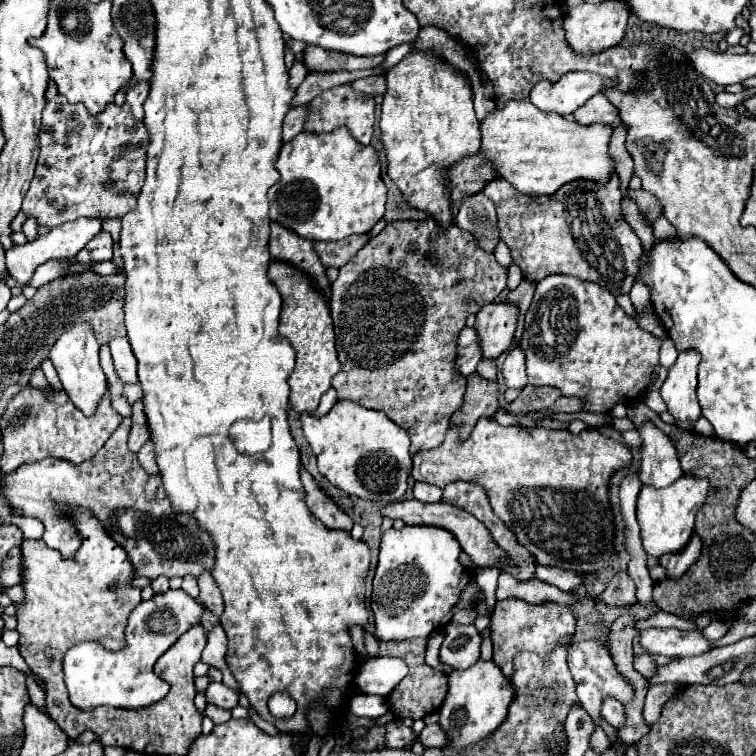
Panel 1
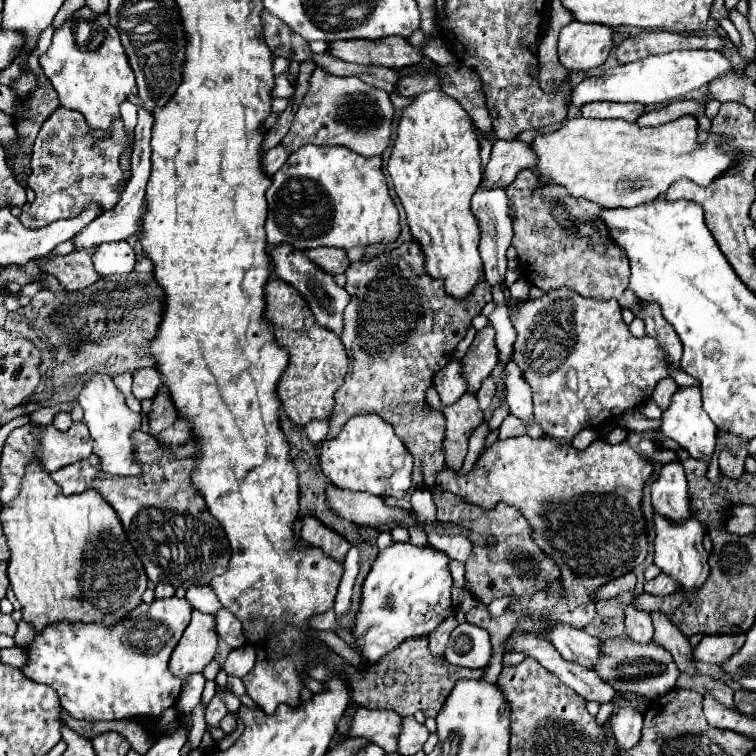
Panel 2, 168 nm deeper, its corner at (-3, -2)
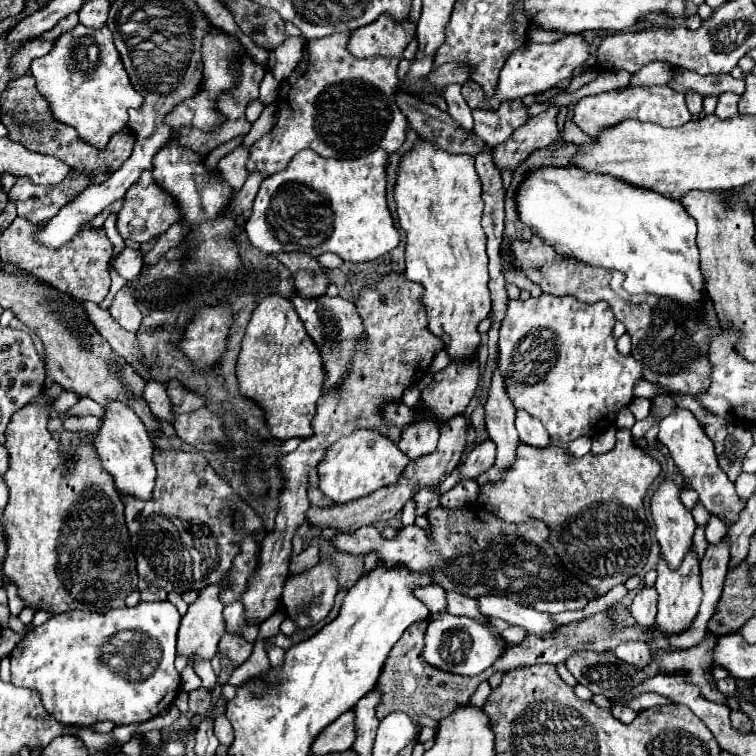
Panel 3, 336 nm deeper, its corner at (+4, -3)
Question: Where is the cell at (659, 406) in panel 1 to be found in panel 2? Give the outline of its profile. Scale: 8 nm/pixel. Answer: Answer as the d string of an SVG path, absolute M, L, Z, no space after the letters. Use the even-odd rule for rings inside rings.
M648 399L646 403L642 403L642 405L638 407L638 411L640 411L644 417L648 417L648 419L660 419L660 417L662 417L660 407L658 407L652 399Z

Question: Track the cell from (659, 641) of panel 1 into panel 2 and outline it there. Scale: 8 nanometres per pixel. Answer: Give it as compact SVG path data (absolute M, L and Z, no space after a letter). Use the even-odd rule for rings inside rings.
M736 633L736 635L704 635L698 647L694 649L696 661L706 661L706 663L716 663L722 665L726 663L734 653L740 651L740 647L746 641L746 633Z

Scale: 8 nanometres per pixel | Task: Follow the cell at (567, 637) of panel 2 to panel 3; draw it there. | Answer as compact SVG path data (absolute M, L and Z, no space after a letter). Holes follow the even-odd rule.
M491 594L491 596L481 596L477 602L481 614L495 616L509 624L521 626L527 630L527 634L553 634L559 628L559 624L551 618L549 612L537 612L535 608L509 600L507 596Z

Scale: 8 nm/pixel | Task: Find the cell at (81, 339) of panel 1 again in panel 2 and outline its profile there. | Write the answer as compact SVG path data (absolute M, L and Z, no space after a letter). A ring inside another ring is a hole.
M90 375L90 381L84 385L78 397L78 403L84 409L84 423L94 439L94 453L100 457L100 469L110 475L140 477L142 467L136 461L136 443L132 441L132 433L140 429L142 415L128 409L124 393L116 389L108 375Z

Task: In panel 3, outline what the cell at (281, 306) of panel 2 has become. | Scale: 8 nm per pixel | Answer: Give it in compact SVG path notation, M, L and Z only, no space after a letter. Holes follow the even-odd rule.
M279 294L263 298L253 310L243 336L237 380L241 394L257 400L263 406L267 414L267 426L275 438L307 438L311 434L311 420L315 416L317 400L323 394L325 378L327 374L321 352L307 336L291 300L281 298Z

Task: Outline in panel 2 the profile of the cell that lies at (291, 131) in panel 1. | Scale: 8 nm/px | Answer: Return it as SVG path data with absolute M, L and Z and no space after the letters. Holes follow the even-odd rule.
M276 145L274 149L270 149L266 155L264 155L264 159L262 159L262 169L266 171L266 175L268 177L272 177L284 163L286 163L286 159L288 159L288 153L284 153L284 147L282 145Z

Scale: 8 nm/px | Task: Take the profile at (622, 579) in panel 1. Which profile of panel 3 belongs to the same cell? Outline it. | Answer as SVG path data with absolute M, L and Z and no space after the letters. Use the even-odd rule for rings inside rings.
M629 640L629 642L621 642L617 648L615 648L615 654L617 658L625 660L625 662L631 662L639 668L643 668L651 654L649 654L649 644L647 642L641 642L641 640Z

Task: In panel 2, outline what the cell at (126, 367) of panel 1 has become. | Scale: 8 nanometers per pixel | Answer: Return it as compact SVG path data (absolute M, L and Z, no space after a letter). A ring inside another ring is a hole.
M140 369L140 373L134 375L132 391L138 401L154 399L160 385L162 385L162 375L156 369Z

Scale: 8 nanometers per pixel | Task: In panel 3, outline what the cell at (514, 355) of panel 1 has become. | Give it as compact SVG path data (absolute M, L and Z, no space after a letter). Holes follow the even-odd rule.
M517 410L517 414L515 414L515 428L519 432L521 442L525 442L529 446L543 448L543 446L549 444L549 434L543 428L543 424L537 418L533 418L531 414L525 414L525 410Z

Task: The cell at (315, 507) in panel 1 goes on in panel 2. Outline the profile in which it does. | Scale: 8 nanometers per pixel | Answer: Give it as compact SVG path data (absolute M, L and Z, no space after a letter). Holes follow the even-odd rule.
M310 515L302 517L302 521L304 521L304 529L302 529L300 537L306 545L322 549L322 553L328 555L334 561L344 561L346 559L346 553L350 551L352 545L344 537L336 535L332 529L324 527L318 519L314 519Z

